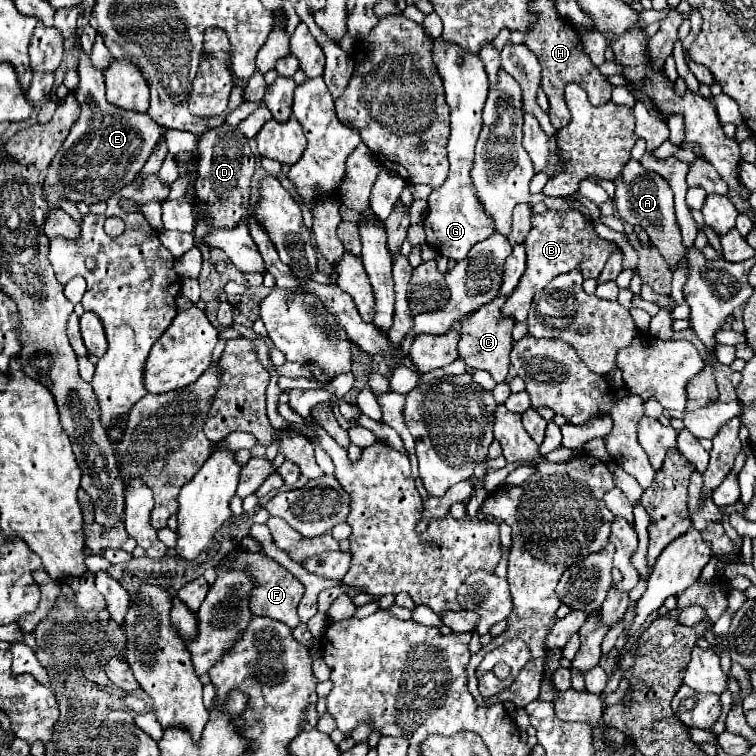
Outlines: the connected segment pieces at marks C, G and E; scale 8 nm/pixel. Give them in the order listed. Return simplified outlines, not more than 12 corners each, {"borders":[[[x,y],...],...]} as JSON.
{"borders":[[[496,297],[460,329],[458,357],[504,383],[514,321]],[[432,41],[450,105],[450,173],[428,197],[426,243],[460,261],[494,225],[470,185],[488,77]],[[78,47],[80,117],[44,177],[46,217],[92,205],[136,179],[162,135],[104,97],[104,69]]]}

